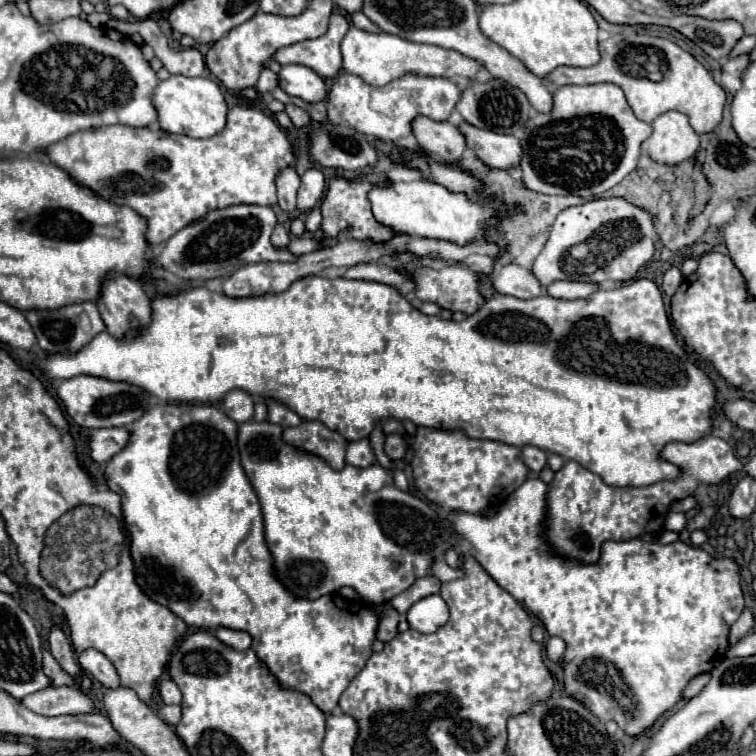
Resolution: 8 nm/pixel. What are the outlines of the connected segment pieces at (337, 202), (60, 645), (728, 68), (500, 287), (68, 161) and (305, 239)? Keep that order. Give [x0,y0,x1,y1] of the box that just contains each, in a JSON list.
[[320,172,398,244],[48,626,82,676],[722,54,748,76],[490,264,542,300],[44,106,294,246],[284,236,322,254]]

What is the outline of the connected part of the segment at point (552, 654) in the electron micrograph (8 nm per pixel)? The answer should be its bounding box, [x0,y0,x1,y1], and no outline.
[546,638,566,662]

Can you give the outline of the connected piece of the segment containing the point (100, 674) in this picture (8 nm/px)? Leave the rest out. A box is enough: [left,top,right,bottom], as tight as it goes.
[80,650,118,688]

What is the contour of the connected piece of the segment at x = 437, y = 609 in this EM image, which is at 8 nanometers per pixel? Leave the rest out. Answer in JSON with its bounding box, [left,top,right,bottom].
[406,594,448,634]

